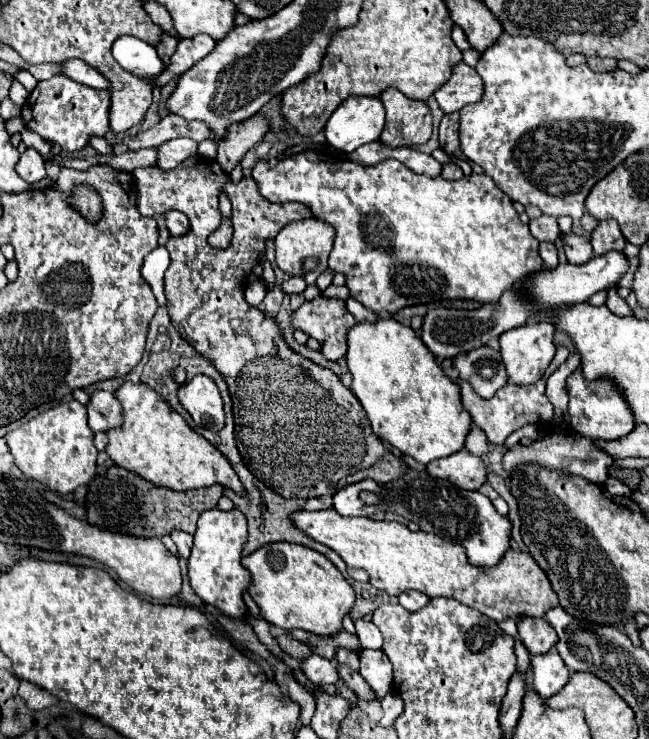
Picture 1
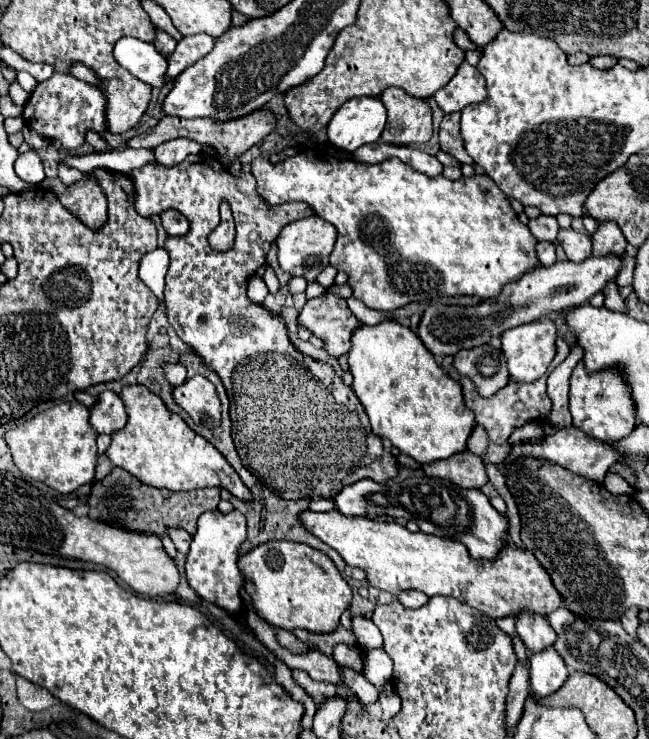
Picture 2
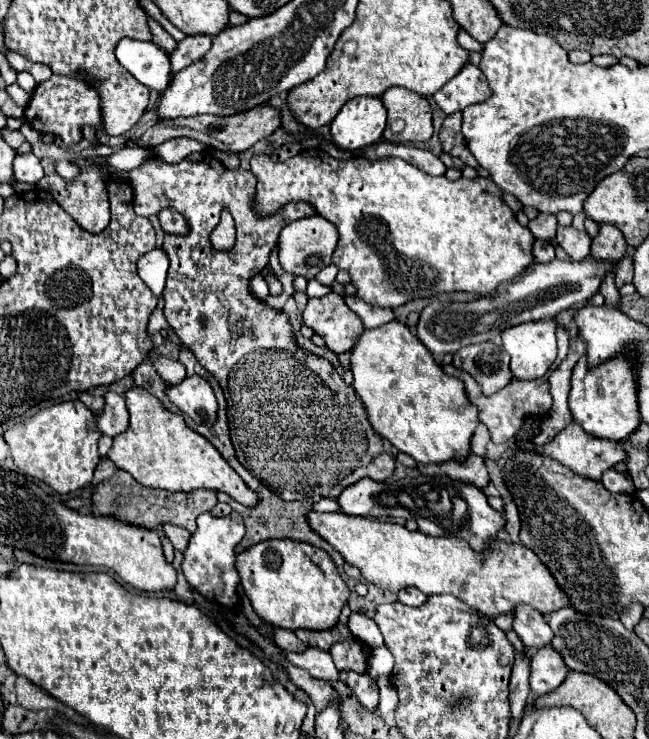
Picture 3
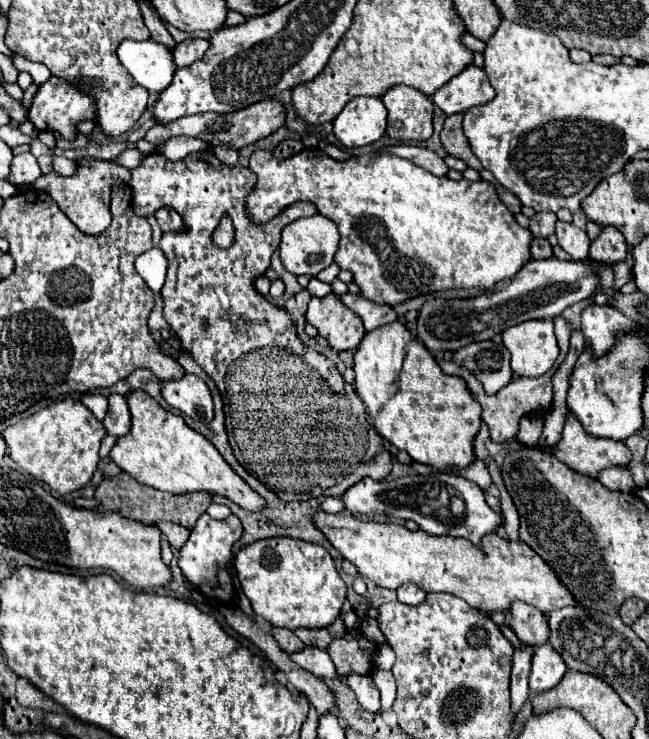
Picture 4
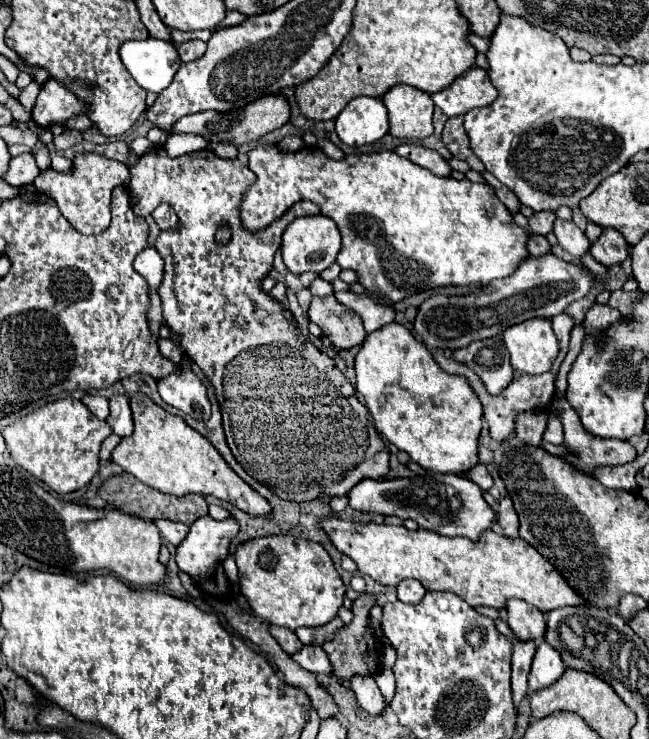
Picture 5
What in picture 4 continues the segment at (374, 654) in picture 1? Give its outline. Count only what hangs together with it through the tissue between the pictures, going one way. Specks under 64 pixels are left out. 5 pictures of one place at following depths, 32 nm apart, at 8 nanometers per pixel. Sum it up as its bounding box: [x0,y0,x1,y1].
[372,644,394,674]

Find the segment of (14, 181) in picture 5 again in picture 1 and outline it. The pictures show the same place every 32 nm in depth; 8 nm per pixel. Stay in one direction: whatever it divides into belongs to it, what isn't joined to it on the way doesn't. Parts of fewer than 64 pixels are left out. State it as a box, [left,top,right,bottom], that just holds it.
[16,148,46,184]

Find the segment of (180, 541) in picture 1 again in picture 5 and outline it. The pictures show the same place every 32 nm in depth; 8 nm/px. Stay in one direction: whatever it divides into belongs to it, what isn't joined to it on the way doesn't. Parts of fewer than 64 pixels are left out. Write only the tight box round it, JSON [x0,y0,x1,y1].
[154,520,188,546]

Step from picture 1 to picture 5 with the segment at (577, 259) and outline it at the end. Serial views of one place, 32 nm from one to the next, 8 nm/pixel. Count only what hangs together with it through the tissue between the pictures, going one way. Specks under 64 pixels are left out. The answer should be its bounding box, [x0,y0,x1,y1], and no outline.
[554,218,590,258]

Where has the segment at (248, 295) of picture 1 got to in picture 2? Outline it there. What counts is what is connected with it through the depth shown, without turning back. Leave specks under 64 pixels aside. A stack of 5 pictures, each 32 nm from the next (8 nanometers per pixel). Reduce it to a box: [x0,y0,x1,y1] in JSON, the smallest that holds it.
[247,276,269,304]

